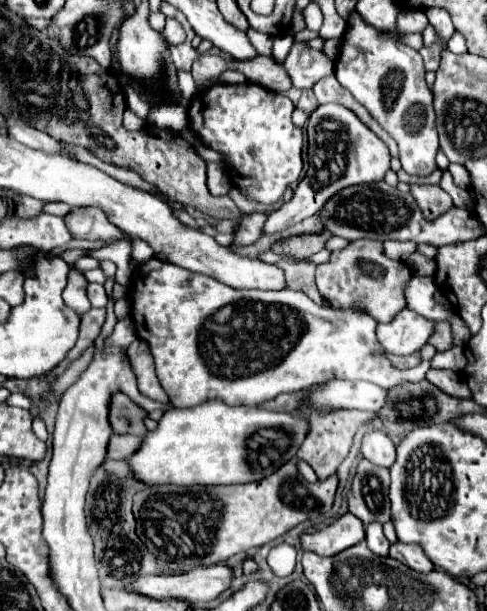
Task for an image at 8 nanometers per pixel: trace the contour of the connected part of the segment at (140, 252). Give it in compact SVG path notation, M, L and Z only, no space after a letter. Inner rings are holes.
M134 240L132 242L132 258L136 258L138 262L146 262L154 256L154 252L150 250L150 246L146 246L146 242L140 242L140 240Z

